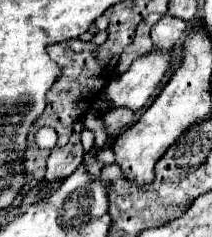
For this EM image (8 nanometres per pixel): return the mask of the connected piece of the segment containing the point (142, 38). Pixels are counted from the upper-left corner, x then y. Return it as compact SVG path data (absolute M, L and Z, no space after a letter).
M161 16L145 18L145 20L137 26L137 34L135 34L133 42L125 48L125 52L121 54L121 60L119 60L119 64L117 64L117 70L119 70L119 72L125 72L125 70L131 66L131 62L133 62L135 58L147 54L147 52L153 48L153 42L151 42L149 30L151 30L151 26L157 22L157 18L161 18Z

